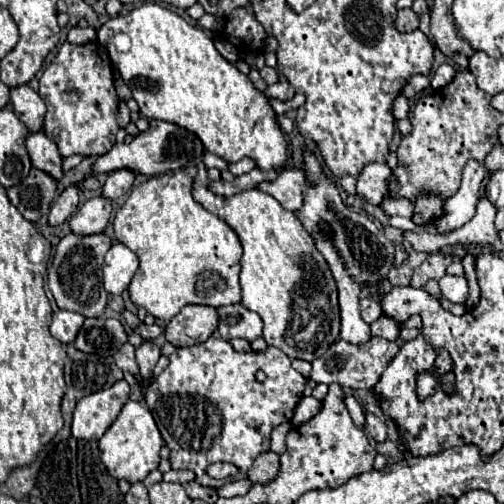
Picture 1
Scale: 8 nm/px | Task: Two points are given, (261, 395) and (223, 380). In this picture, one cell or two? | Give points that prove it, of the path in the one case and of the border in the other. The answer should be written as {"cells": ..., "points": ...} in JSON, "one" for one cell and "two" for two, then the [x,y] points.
{"cells":"one","points":[[243,403]]}

